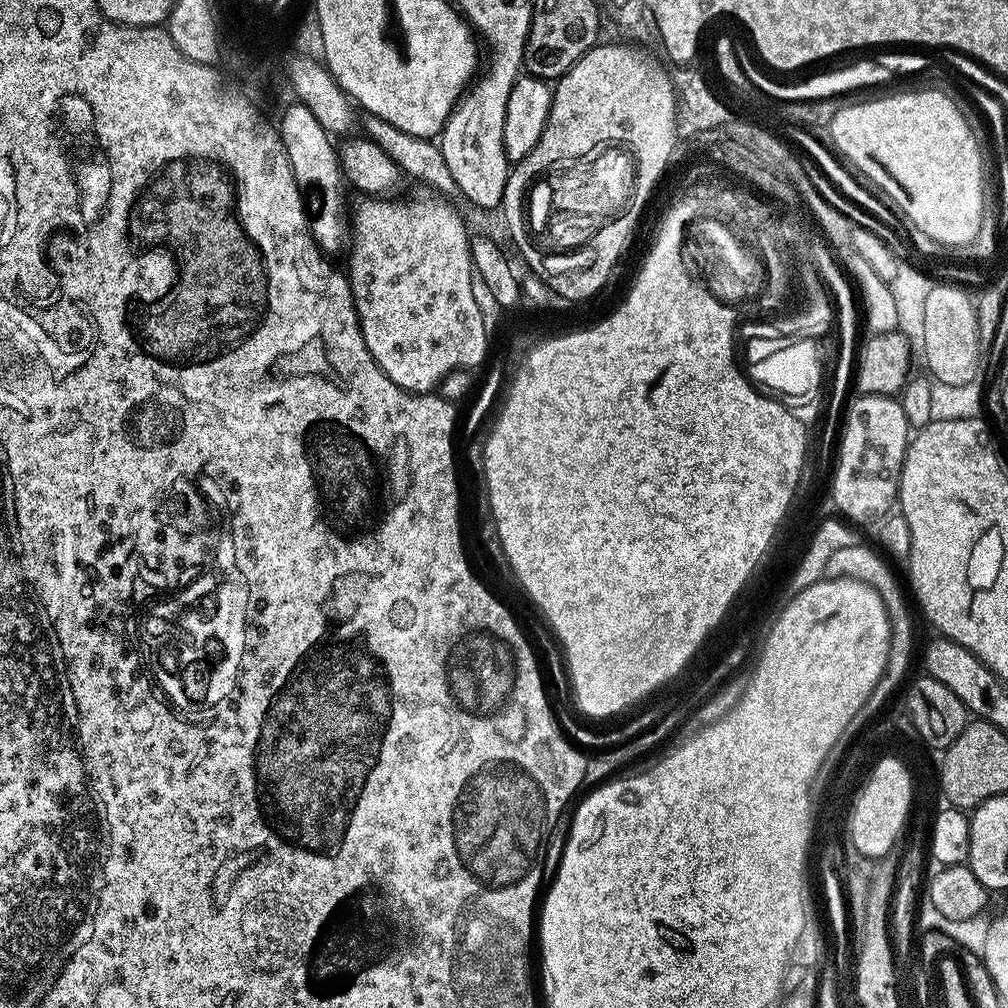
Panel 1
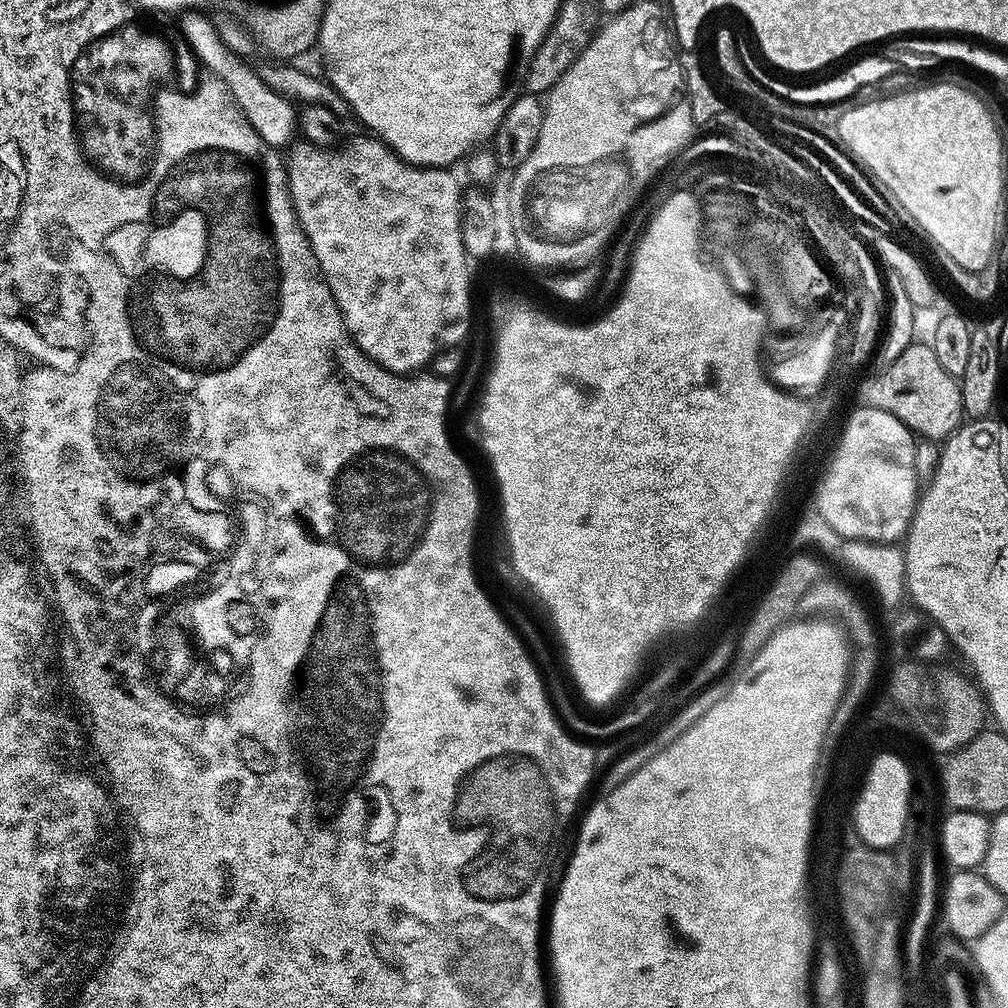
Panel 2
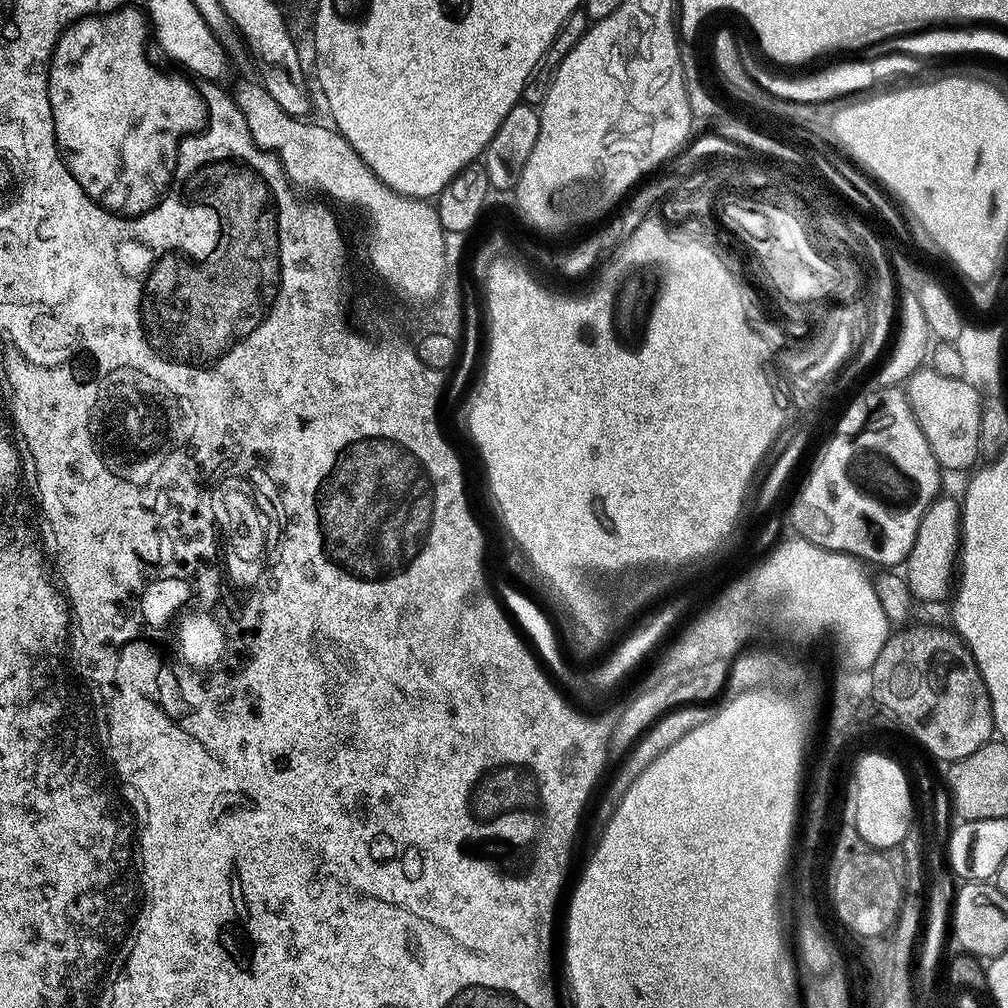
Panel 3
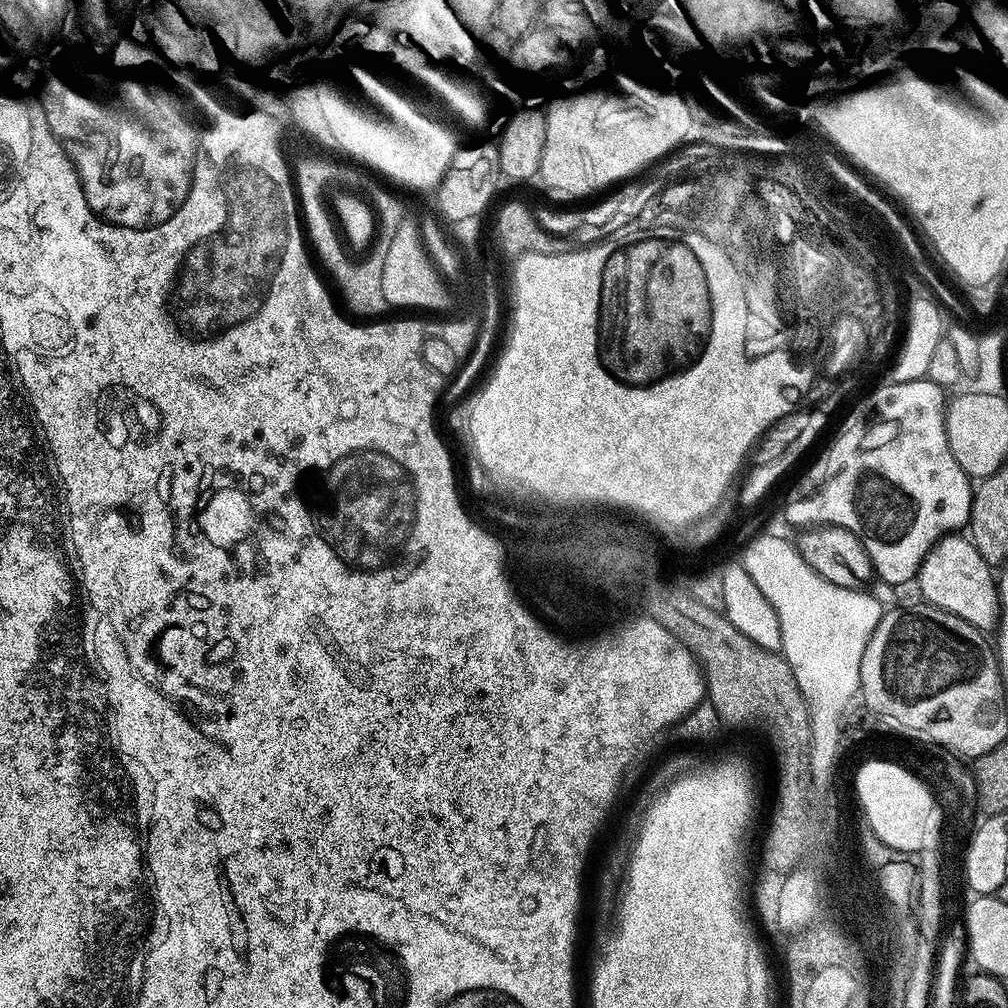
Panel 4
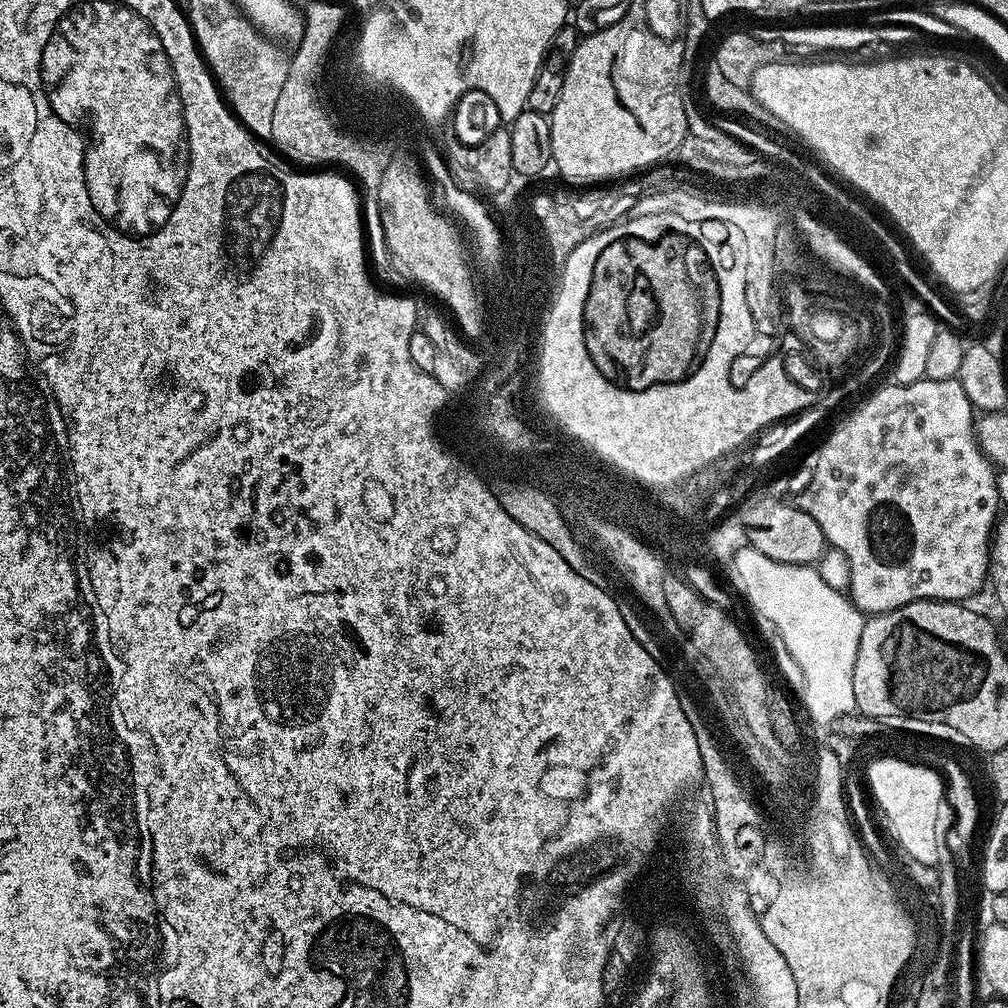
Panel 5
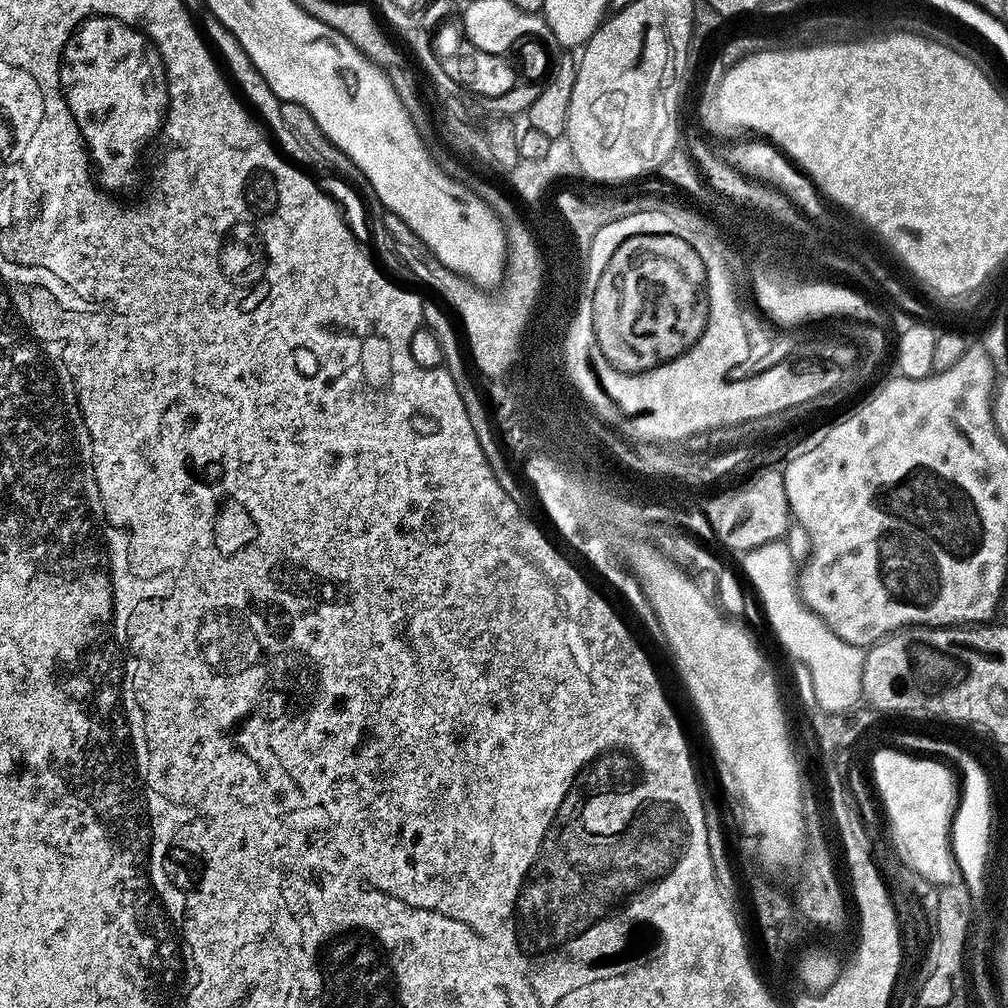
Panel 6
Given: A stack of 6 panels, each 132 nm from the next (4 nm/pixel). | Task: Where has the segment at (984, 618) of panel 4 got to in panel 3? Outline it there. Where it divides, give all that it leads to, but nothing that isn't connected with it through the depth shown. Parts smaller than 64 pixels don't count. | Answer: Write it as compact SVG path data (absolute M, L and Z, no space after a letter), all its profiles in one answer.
M937 495L924 512L914 546L904 564L907 586L917 601L936 602L942 599L954 578L960 543L960 504L944 495Z

